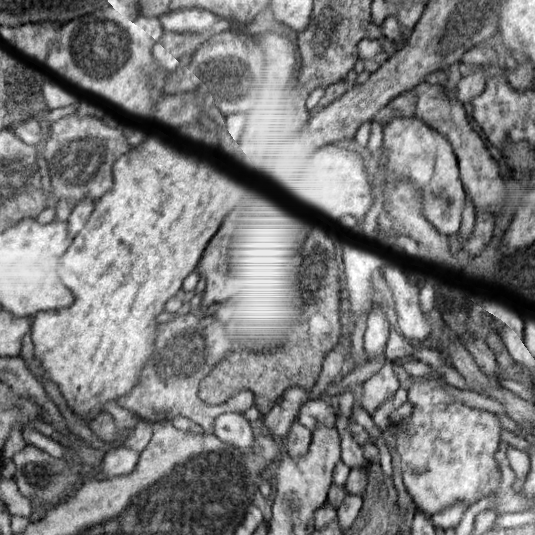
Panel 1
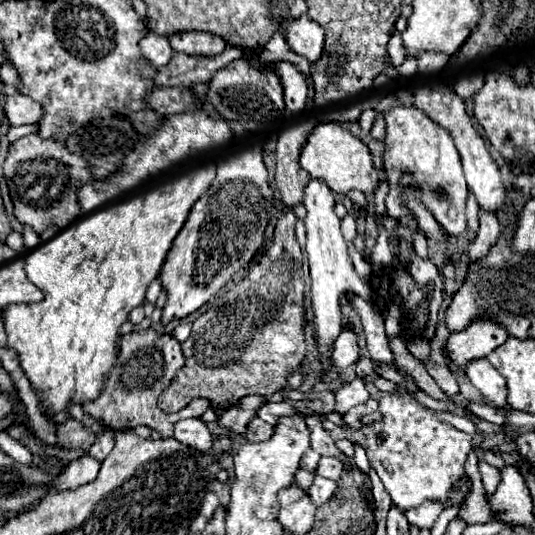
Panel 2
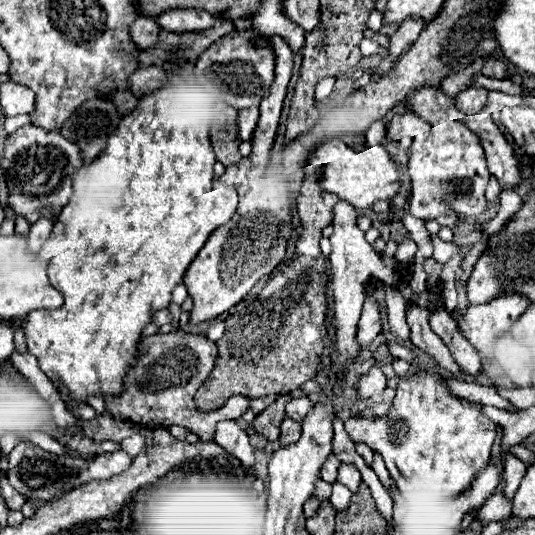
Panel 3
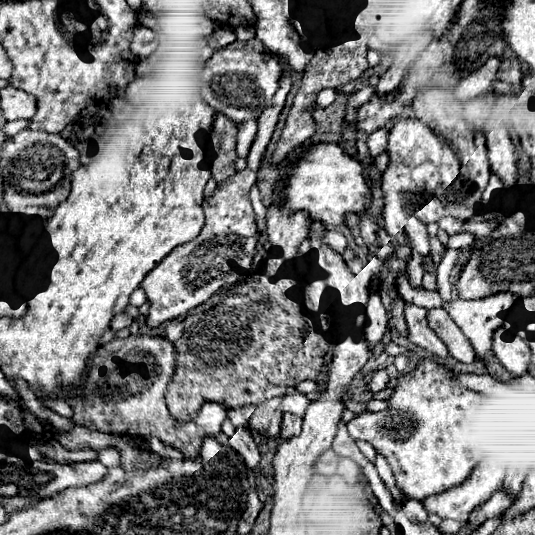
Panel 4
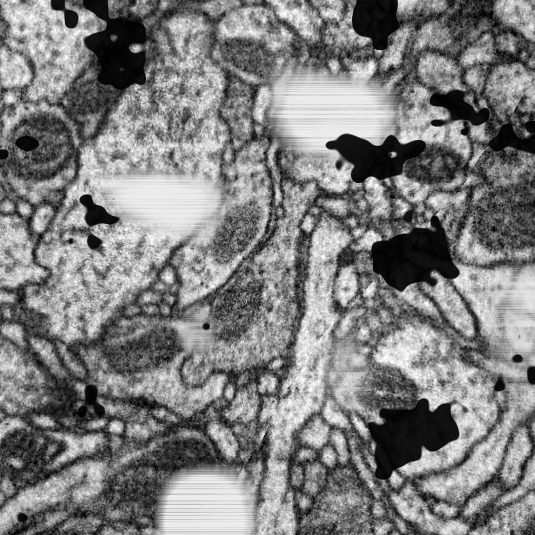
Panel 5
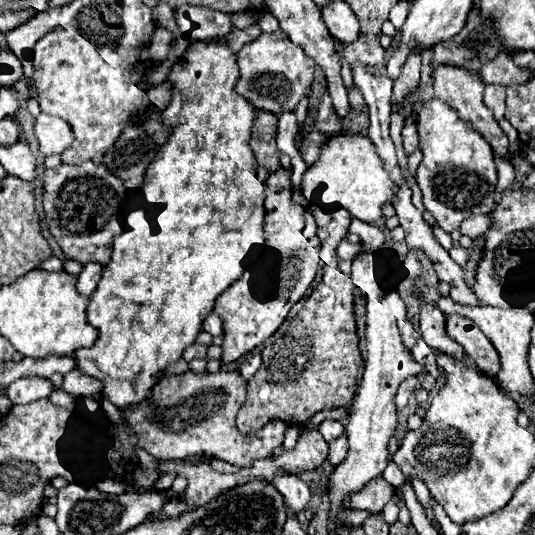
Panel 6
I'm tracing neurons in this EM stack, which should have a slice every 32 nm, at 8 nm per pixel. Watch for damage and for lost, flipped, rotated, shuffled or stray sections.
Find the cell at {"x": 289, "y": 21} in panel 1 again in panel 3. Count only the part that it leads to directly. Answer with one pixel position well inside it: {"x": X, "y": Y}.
{"x": 302, "y": 6}

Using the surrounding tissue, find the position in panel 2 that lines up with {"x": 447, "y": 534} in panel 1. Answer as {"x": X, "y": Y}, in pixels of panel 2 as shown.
{"x": 422, "y": 533}

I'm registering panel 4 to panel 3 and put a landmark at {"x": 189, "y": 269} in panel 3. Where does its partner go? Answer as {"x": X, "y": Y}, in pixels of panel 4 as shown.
{"x": 150, "y": 275}

